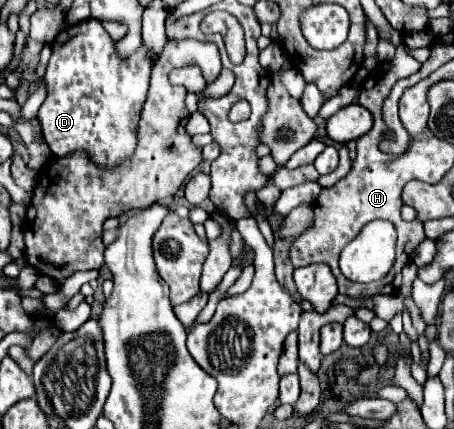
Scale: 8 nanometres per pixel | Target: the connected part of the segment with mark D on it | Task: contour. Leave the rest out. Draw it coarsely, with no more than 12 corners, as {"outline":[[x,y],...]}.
{"outline":[[96,19],[52,43],[38,113],[56,157],[132,157],[150,69]]}

